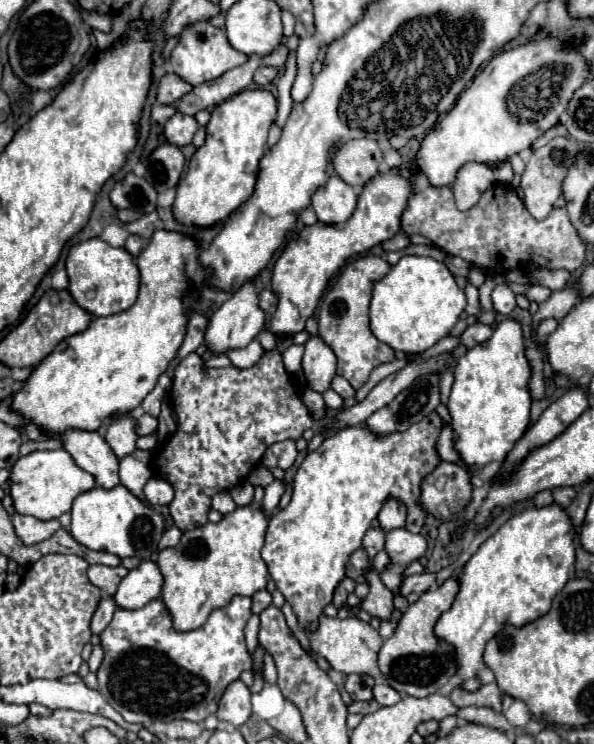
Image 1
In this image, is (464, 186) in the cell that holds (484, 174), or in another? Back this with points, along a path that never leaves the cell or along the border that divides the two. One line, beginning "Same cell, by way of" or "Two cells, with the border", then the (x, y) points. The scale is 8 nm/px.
Same cell, by way of (474, 180)

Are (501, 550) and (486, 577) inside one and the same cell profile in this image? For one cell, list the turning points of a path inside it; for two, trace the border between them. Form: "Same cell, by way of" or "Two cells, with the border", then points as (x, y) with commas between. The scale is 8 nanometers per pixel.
Same cell, by way of (500, 564)

